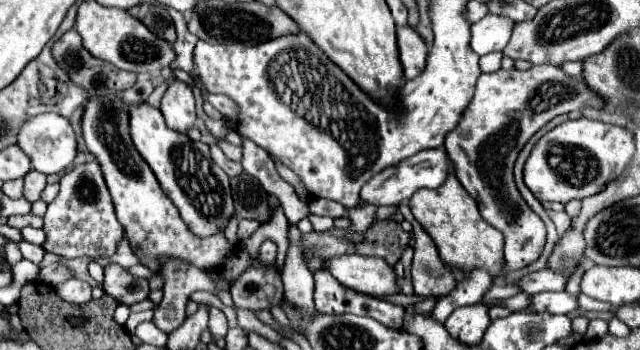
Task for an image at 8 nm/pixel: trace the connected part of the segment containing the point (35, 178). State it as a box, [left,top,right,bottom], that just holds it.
[24,170,46,202]

